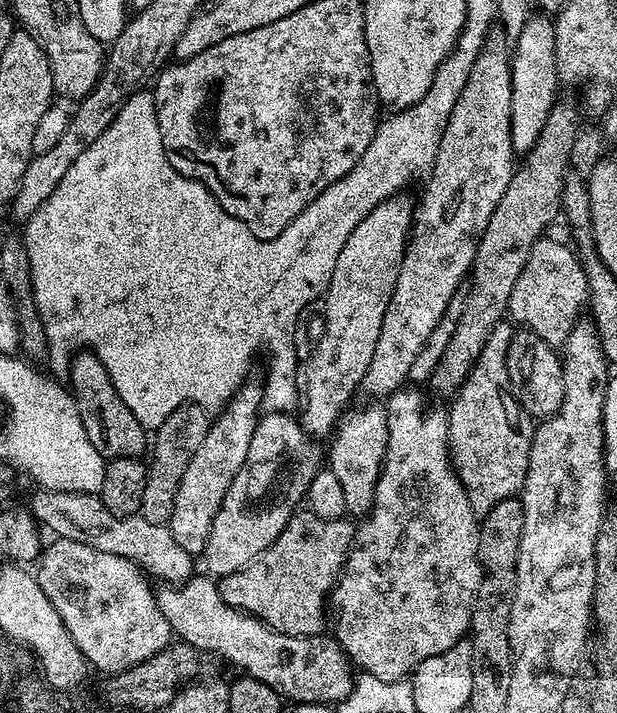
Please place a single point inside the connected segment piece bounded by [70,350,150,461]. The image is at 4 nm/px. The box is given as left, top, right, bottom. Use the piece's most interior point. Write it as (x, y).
(110, 424)

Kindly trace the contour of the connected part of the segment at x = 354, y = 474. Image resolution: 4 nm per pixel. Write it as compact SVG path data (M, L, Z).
M368 403L372 404L358 409L348 421L345 419L330 440L332 442L330 467L334 474L338 474L342 490L346 490L348 512L353 517L358 516L356 518L366 517L375 502L376 483L387 452L387 410L383 403Z

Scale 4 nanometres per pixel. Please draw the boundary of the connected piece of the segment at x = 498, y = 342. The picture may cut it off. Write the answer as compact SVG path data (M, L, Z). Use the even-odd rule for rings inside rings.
M511 323L494 326L482 354L478 354L478 362L451 401L452 408L447 409L452 468L469 496L470 506L480 518L498 506L498 502L513 499L523 489L530 462L534 428L527 424L529 421L516 399L508 373L508 344L513 335Z

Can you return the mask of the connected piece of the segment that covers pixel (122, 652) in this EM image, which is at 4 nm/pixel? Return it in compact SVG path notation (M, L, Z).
M59 538L53 541L49 548L47 545L41 551L34 575L38 586L42 586L42 594L50 598L50 603L54 610L58 610L58 618L62 618L70 638L74 638L78 650L82 650L95 671L97 668L103 674L125 672L154 658L163 648L173 643L174 633L170 622L166 622L166 614L162 614L158 606L153 585L148 585L149 577L140 565L118 554L106 554L106 550L98 550L86 542Z

